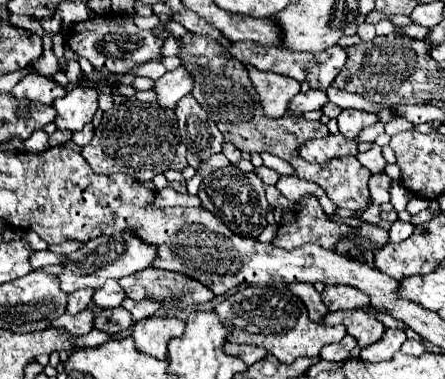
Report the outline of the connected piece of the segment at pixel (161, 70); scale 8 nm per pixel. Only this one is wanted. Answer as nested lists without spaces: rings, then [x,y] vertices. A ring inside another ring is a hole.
[[[150,61],[148,65],[144,65],[140,71],[134,71],[136,75],[140,75],[140,77],[150,77],[150,79],[158,79],[158,77],[162,77],[164,73],[166,73],[168,69],[162,65],[162,61]]]

